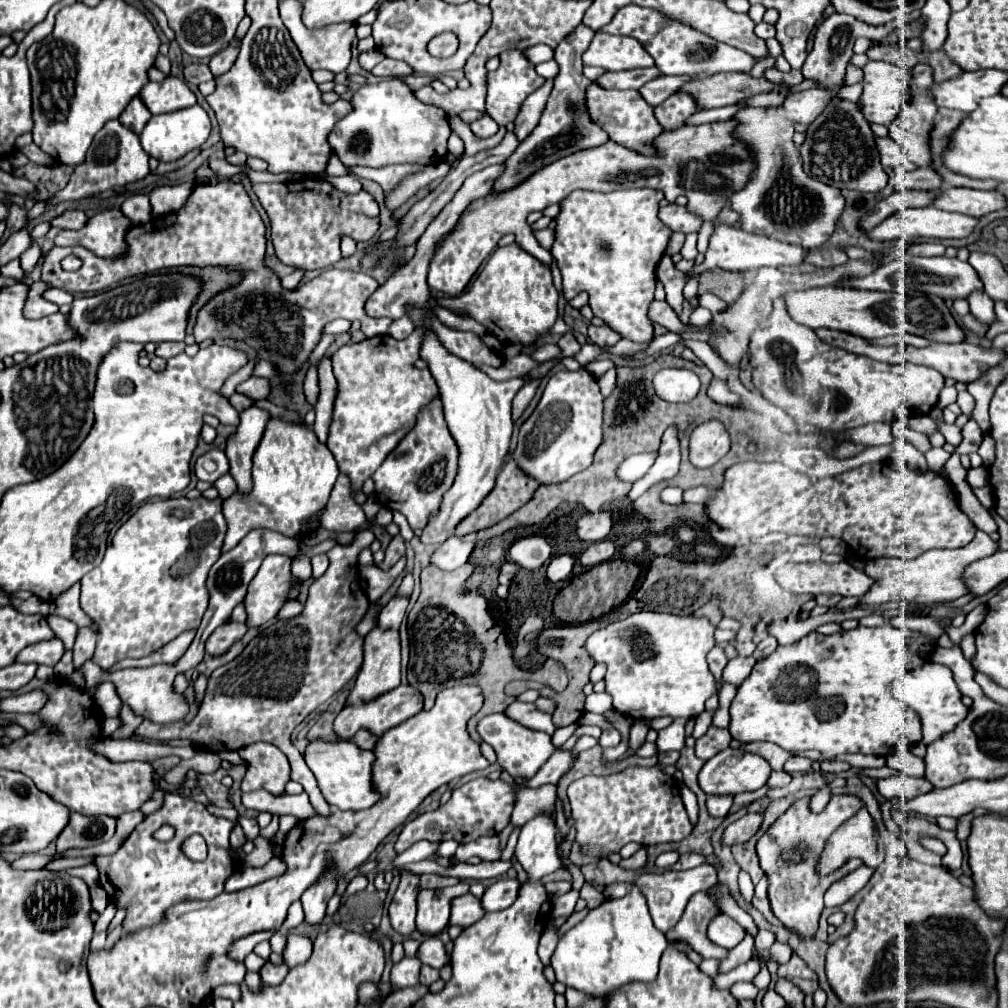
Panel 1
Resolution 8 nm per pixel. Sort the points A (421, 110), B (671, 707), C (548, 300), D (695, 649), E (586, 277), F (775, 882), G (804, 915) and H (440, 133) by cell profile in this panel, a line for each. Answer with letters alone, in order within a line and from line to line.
A H
B D
C
E
F G

